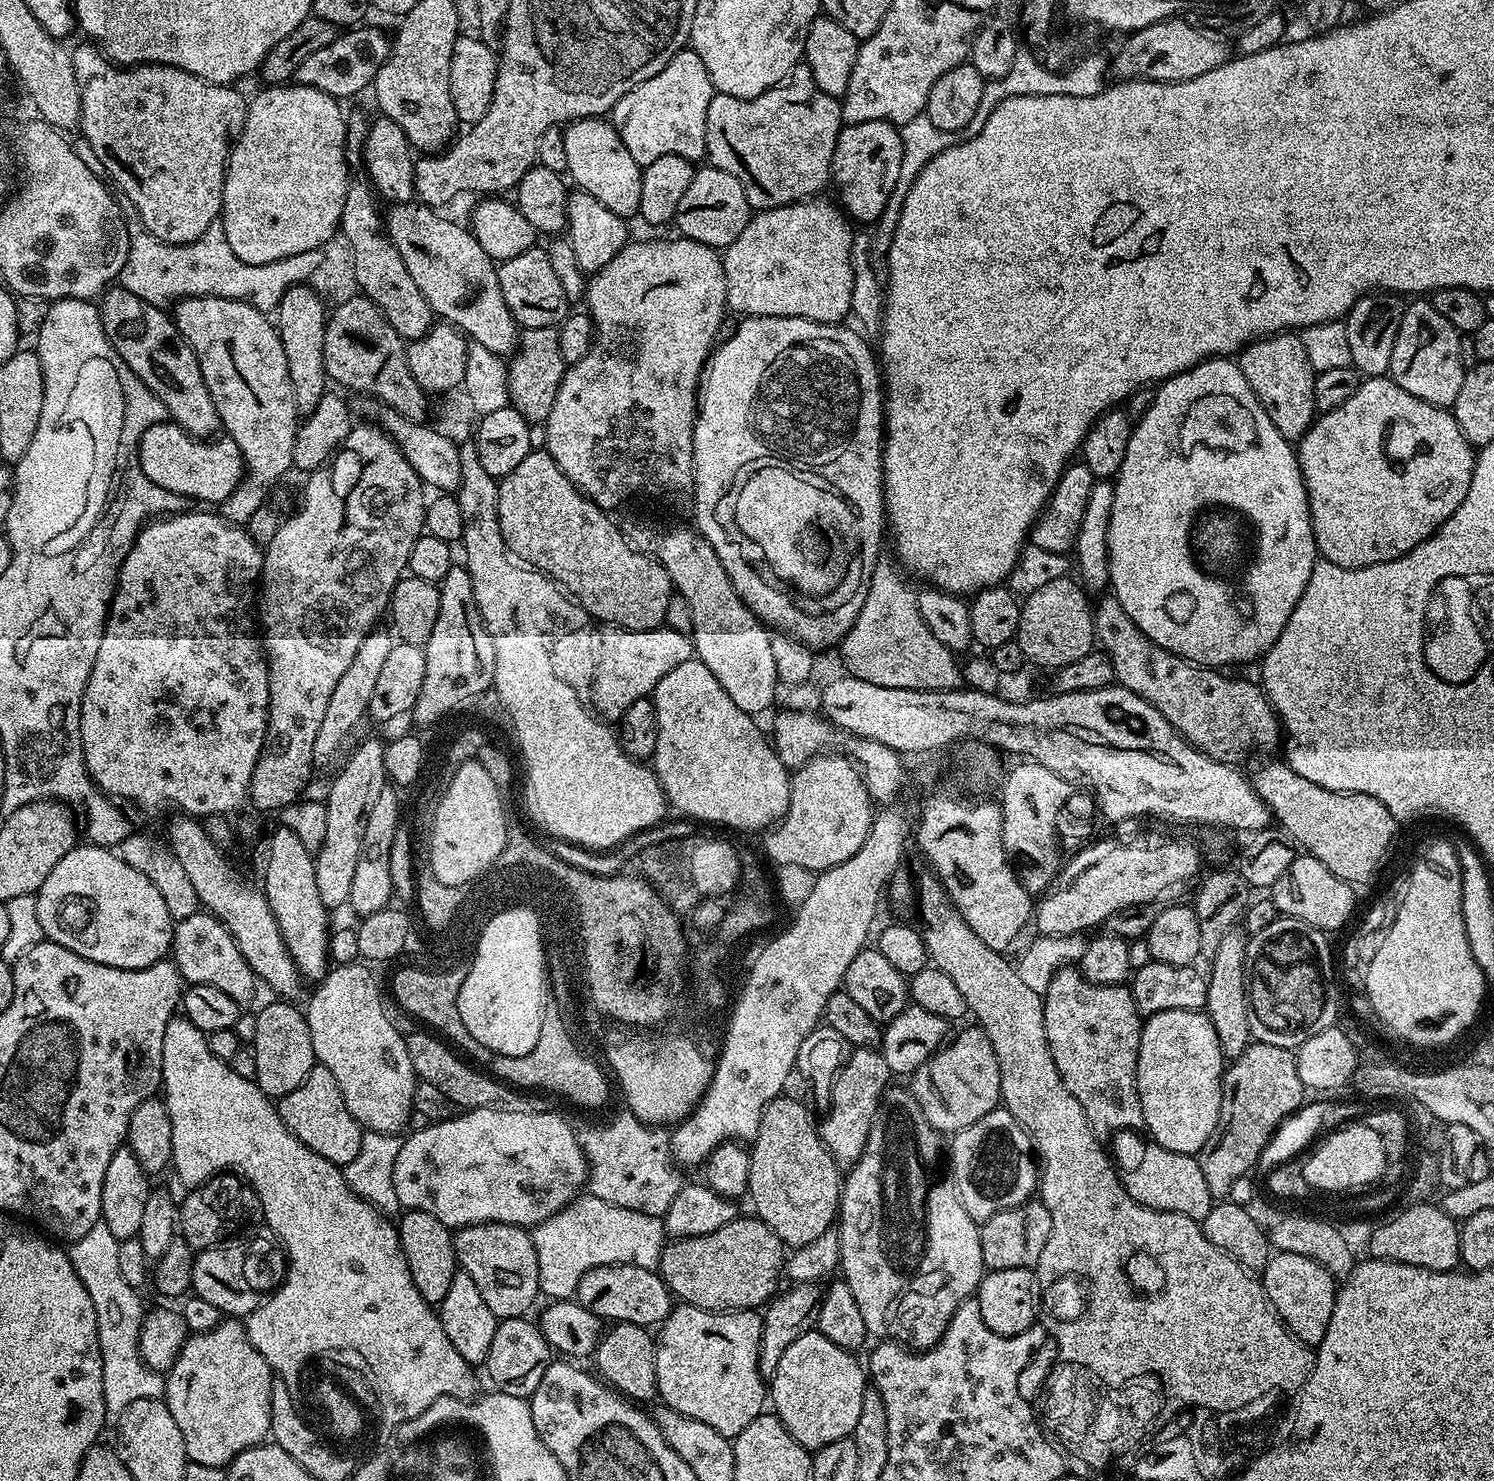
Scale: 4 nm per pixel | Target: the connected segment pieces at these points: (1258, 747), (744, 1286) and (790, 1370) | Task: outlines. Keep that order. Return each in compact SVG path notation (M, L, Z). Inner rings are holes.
M1111 594L1104 595L1099 597L1100 601L1095 601L1092 621L1096 627L1099 647L1110 658L1116 675L1115 683L1119 687L1130 690L1138 694L1138 698L1150 702L1150 706L1154 706L1154 710L1158 710L1162 718L1166 718L1166 722L1174 726L1179 736L1184 737L1198 751L1220 764L1240 766L1251 752L1272 752L1279 744L1281 747L1280 718L1259 683L1251 684L1248 680L1235 680L1232 676L1224 676L1228 674L1223 671L1192 664L1178 654L1150 642L1150 638L1146 638L1146 634L1142 634L1142 630L1134 626L1130 614L1122 610L1118 598Z
M737 1216L735 1219L722 1226L721 1229L714 1230L711 1234L696 1235L686 1239L671 1239L662 1250L658 1271L669 1288L669 1291L672 1292L675 1297L678 1297L683 1303L698 1306L699 1309L706 1309L708 1312L729 1312L754 1310L768 1303L779 1289L778 1282L780 1276L782 1280L785 1268L786 1246L781 1242L778 1236L774 1234L765 1223L762 1223L757 1216L750 1216L750 1218Z
M815 1330L802 1334L782 1354L778 1362L778 1370L770 1377L770 1404L774 1414L790 1430L792 1437L804 1448L815 1450L830 1442L849 1439L862 1418L864 1405L864 1389L866 1387L866 1368L863 1363L856 1361L857 1357L846 1351L842 1346L836 1346L820 1332Z

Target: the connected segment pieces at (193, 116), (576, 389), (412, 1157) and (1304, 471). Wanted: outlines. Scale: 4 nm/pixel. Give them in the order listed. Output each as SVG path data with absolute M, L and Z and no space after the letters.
M83 42L77 48L71 49L72 61L74 62L74 78L78 82L80 91L80 122L78 132L84 135L90 151L96 155L95 163L101 169L112 175L111 183L115 185L123 196L130 198L138 218L144 223L144 231L148 232L154 239L164 246L179 246L189 244L202 234L212 224L217 223L224 206L224 170L228 163L228 153L240 131L244 128L244 114L246 111L245 97L240 97L235 87L227 84L211 84L194 74L190 74L181 68L175 68L169 64L138 64L135 66L117 66L104 55L103 51L95 43Z
M675 238L676 240L640 240L629 242L624 249L606 266L591 273L587 277L586 311L592 317L596 334L592 341L592 349L577 364L569 364L564 369L564 377L558 386L558 394L554 394L554 407L550 409L546 423L543 425L546 450L558 462L562 474L570 478L585 496L605 510L620 508L627 500L635 496L649 496L652 500L684 500L696 491L696 475L694 474L694 430L698 411L698 389L700 374L708 357L717 343L716 331L724 320L724 312L728 308L726 298L726 278L721 253L702 242Z
M512 1106L464 1110L453 1115L450 1120L425 1123L423 1125L425 1128L418 1129L413 1136L405 1135L398 1150L398 1158L394 1161L394 1194L398 1194L400 1208L434 1214L438 1222L453 1230L459 1230L468 1224L517 1224L520 1228L531 1229L552 1215L558 1214L573 1202L581 1195L588 1179L588 1159L584 1156L584 1149L580 1147L574 1128L571 1128L556 1112L515 1112L516 1110Z
M1370 376L1361 379L1353 397L1347 402L1342 402L1338 410L1317 415L1308 428L1307 434L1301 436L1298 441L1298 459L1300 473L1308 491L1308 505L1317 553L1323 559L1343 568L1365 568L1402 558L1407 552L1417 548L1426 538L1436 535L1436 531L1446 522L1446 518L1450 518L1450 514L1454 514L1454 510L1462 506L1462 498L1466 498L1466 490L1470 490L1474 448L1462 434L1455 416L1449 409L1435 408L1430 402L1422 402L1422 398L1414 398L1414 394L1406 394L1406 390L1402 390L1402 386L1398 386L1388 376Z

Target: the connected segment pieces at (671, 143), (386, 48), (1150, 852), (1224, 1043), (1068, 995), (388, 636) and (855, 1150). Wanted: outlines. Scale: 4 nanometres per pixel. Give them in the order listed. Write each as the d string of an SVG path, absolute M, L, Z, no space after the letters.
M685 50L675 56L661 72L654 74L654 78L646 78L646 82L634 86L634 90L622 94L622 98L618 98L612 107L610 123L618 138L622 138L622 146L626 146L634 162L642 166L666 154L678 154L678 158L700 162L706 156L706 110L710 110L713 95L712 79L706 66L702 66L702 58L698 58L696 52Z
M349 27L337 34L330 46L310 54L310 58L306 58L302 66L298 66L294 77L295 83L317 88L337 98L352 96L355 92L362 91L367 84L369 87L392 50L392 40L389 33L387 36L380 28L364 27Z
M1104 840L1101 844L1089 843L1075 853L1061 867L1055 880L1034 904L1034 928L1042 936L1074 935L1087 933L1095 924L1103 925L1118 910L1126 910L1139 904L1156 904L1167 892L1175 890L1187 880L1197 879L1196 871L1202 868L1202 857L1195 843L1184 840L1132 840L1123 844L1120 840Z
M1243 927L1228 928L1226 935L1218 941L1218 950L1210 957L1209 968L1206 968L1208 981L1208 1007L1206 1009L1210 1022L1214 1026L1214 1034L1218 1034L1218 1042L1222 1046L1225 1057L1235 1058L1243 1054L1253 1039L1248 1025L1248 995L1246 994L1246 946L1249 935Z
M1079 967L1060 968L1042 996L1046 1042L1058 1074L1078 1098L1097 1137L1144 1128L1142 1102L1136 1085L1136 1063L1142 1017L1134 1006L1131 987L1124 984L1091 984Z
M373 630L358 646L358 654L354 654L354 662L350 662L346 674L338 686L334 686L334 694L330 694L330 702L326 706L326 714L322 717L322 727L318 729L318 738L314 738L313 765L328 764L340 751L345 751L344 743L352 736L352 731L368 716L370 698L374 698L374 685L378 682L380 671L386 658L390 655L394 643L391 631Z
M858 1048L849 1051L848 1059L832 1083L832 1101L823 1113L824 1121L818 1124L820 1141L828 1148L837 1164L851 1166L862 1154L866 1138L870 1138L870 1126L876 1117L884 1089L889 1087L894 1073L886 1066L883 1051L875 1048Z

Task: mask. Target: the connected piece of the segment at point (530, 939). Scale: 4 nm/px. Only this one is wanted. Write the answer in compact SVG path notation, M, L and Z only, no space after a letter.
M533 913L510 914L492 921L488 933L482 936L480 944L480 960L472 968L472 977L468 977L462 987L464 996L460 997L462 1022L470 1034L482 1046L498 1056L521 1056L534 1050L534 1042L538 1042L538 1030L542 1030L542 1017L539 1016L540 986L546 973L546 936L542 924L535 919Z

